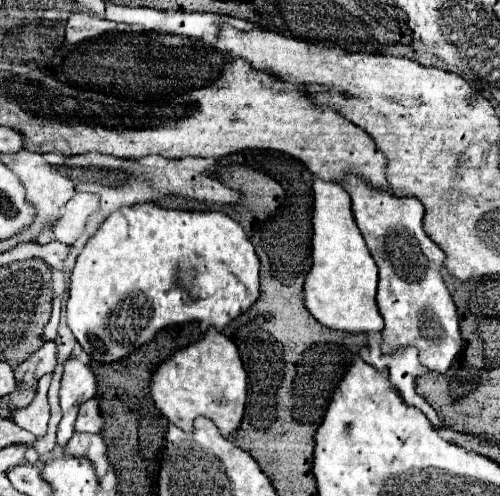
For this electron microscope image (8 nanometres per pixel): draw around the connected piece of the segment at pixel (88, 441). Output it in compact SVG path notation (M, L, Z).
M75 432L71 440L65 446L67 454L89 458L95 464L97 476L101 478L109 466L107 458L107 444L101 434L87 434L87 432Z

